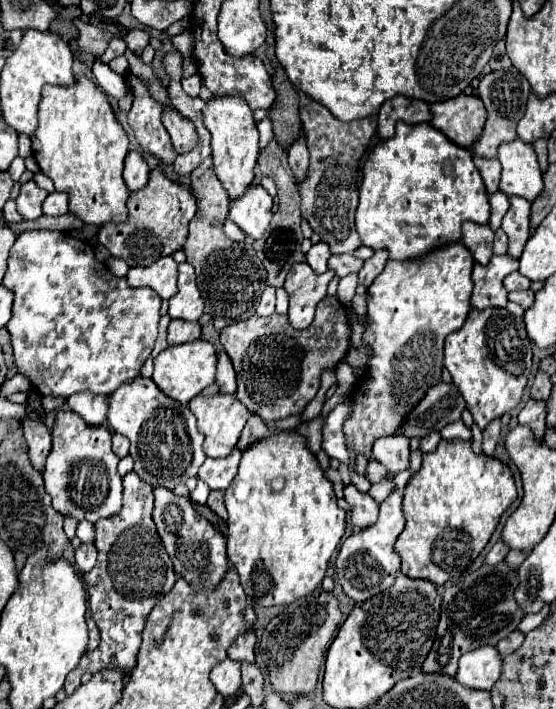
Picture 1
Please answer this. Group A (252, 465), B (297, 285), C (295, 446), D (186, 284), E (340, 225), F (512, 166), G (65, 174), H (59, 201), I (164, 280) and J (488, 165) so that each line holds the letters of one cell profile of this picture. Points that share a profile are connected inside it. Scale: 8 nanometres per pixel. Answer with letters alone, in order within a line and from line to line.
A C
B
D
E
F
G
H
I
J

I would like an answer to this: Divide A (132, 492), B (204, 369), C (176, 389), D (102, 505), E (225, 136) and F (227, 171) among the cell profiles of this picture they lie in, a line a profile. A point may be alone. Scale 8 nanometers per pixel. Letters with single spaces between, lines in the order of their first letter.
A
B C
D
E F

